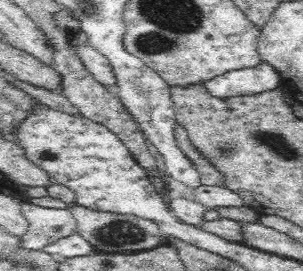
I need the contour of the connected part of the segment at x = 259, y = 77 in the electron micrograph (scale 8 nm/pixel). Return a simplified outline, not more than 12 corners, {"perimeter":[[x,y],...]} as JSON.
{"perimeter":[[263,63],[229,71],[203,83],[215,99],[251,97],[279,84],[278,73]]}

